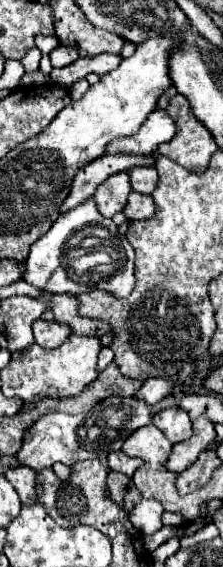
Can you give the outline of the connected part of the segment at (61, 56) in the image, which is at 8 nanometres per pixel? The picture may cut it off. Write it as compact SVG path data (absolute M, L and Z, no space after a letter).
M56 47L52 53L50 53L50 61L52 61L52 67L66 67L70 65L72 61L76 61L80 55L78 55L78 49L74 47Z

